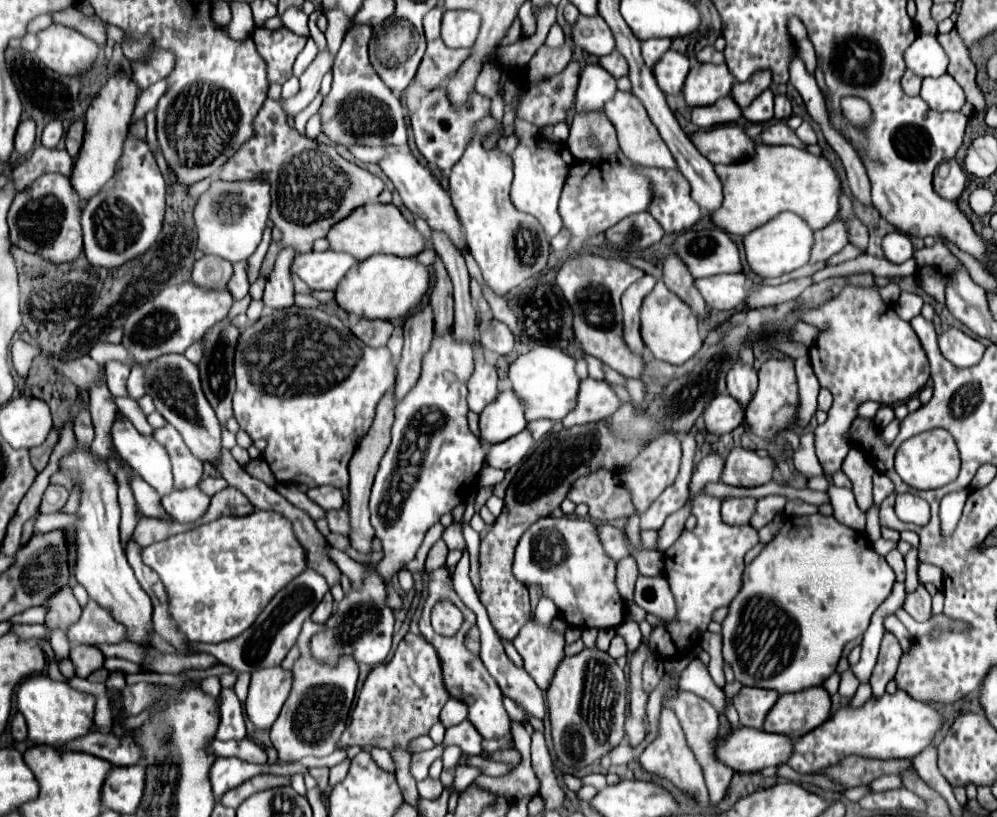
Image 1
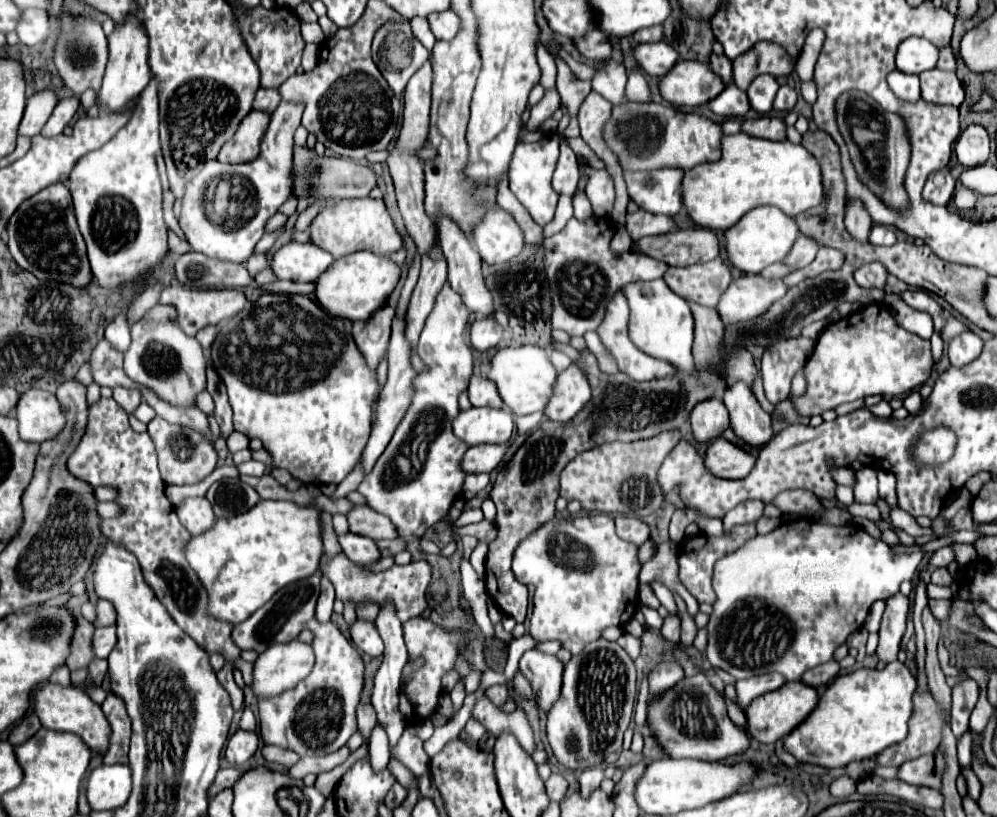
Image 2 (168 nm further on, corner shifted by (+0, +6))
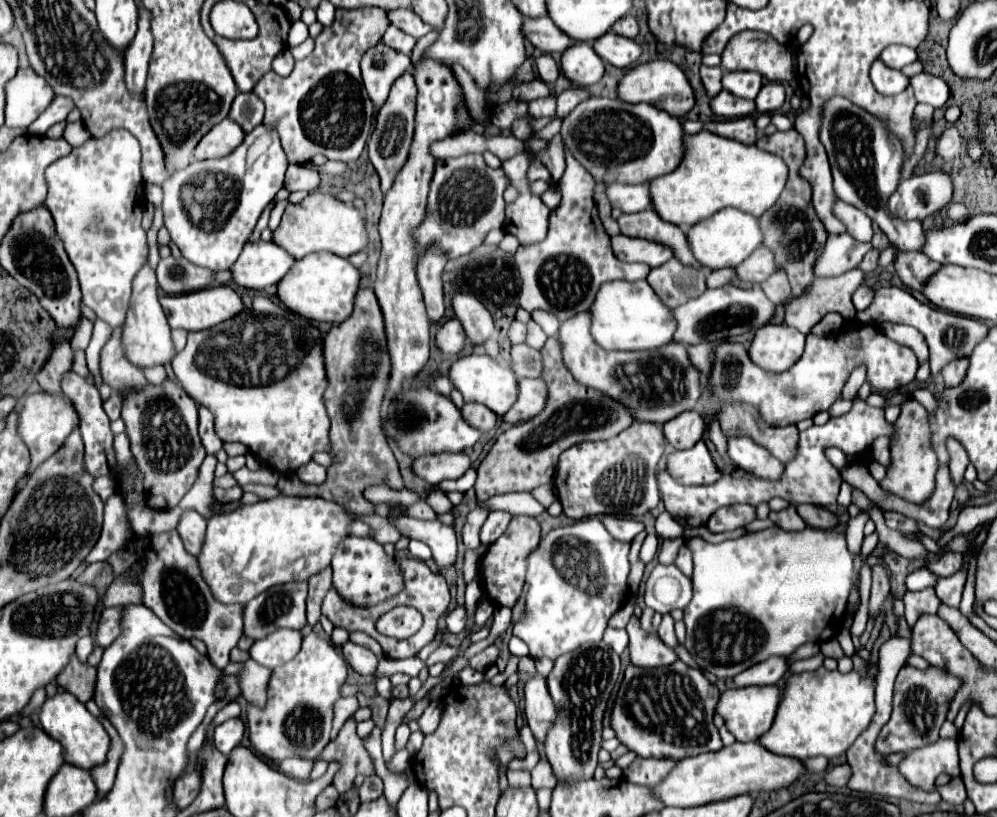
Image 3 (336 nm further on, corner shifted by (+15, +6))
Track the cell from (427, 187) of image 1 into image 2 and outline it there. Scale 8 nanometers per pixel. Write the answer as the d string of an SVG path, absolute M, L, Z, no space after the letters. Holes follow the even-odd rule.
M441 218L439 220L439 238L441 238L441 248L443 248L443 254L447 258L447 264L449 264L449 284L451 288L463 298L465 306L475 312L475 314L481 314L485 318L493 316L495 308L493 308L493 298L491 298L491 292L487 290L485 286L485 280L483 280L483 274L481 274L481 256L477 252L477 248L473 246L473 242L461 234L461 230L449 220L449 218Z

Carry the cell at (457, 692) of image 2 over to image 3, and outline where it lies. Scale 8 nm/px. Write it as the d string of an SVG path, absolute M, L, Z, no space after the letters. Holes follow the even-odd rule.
M492 644L492 646L480 650L478 654L474 654L474 656L470 658L468 666L474 668L474 670L480 670L480 672L482 672L482 670L486 670L488 666L492 666L492 664L496 662L496 658L498 658L498 648Z

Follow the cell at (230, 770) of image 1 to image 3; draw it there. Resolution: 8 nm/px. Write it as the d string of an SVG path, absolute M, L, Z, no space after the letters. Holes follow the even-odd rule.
M240 718L228 720L214 728L214 746L228 756L236 746L240 746L240 740L244 736L244 722Z

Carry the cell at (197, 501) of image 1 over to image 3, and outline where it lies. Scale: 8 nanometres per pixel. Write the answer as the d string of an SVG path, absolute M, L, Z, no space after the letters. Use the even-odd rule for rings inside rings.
M184 510L176 530L184 542L184 548L196 556L200 552L200 544L204 542L206 518L202 514L198 514L196 510Z

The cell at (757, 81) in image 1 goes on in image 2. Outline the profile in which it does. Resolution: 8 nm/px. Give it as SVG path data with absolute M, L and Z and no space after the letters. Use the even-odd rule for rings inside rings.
M757 42L743 56L733 60L733 82L747 90L747 86L759 74L771 76L789 76L795 70L795 60L787 54L787 50L775 42Z

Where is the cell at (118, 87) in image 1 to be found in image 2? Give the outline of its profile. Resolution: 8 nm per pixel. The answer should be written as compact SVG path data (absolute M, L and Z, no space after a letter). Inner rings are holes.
M127 14L121 24L115 24L113 34L109 36L109 62L99 90L99 102L107 104L113 112L123 108L129 100L135 100L139 92L149 84L149 38L143 22L135 14Z

